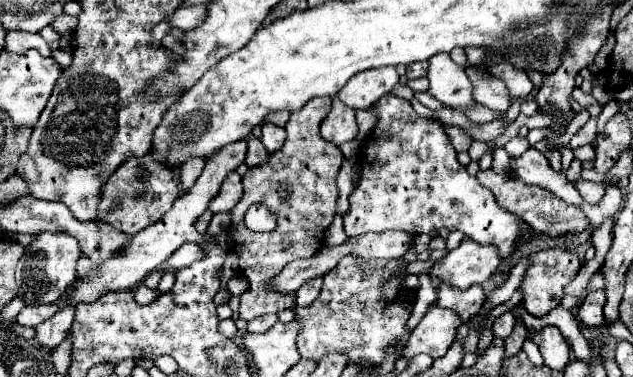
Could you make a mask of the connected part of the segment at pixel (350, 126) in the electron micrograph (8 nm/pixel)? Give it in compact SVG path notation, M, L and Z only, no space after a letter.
M334 97L332 111L322 121L320 133L322 133L322 139L332 141L334 145L342 145L346 141L352 141L358 133L354 111L350 107L346 107L344 103L340 103L338 97Z

